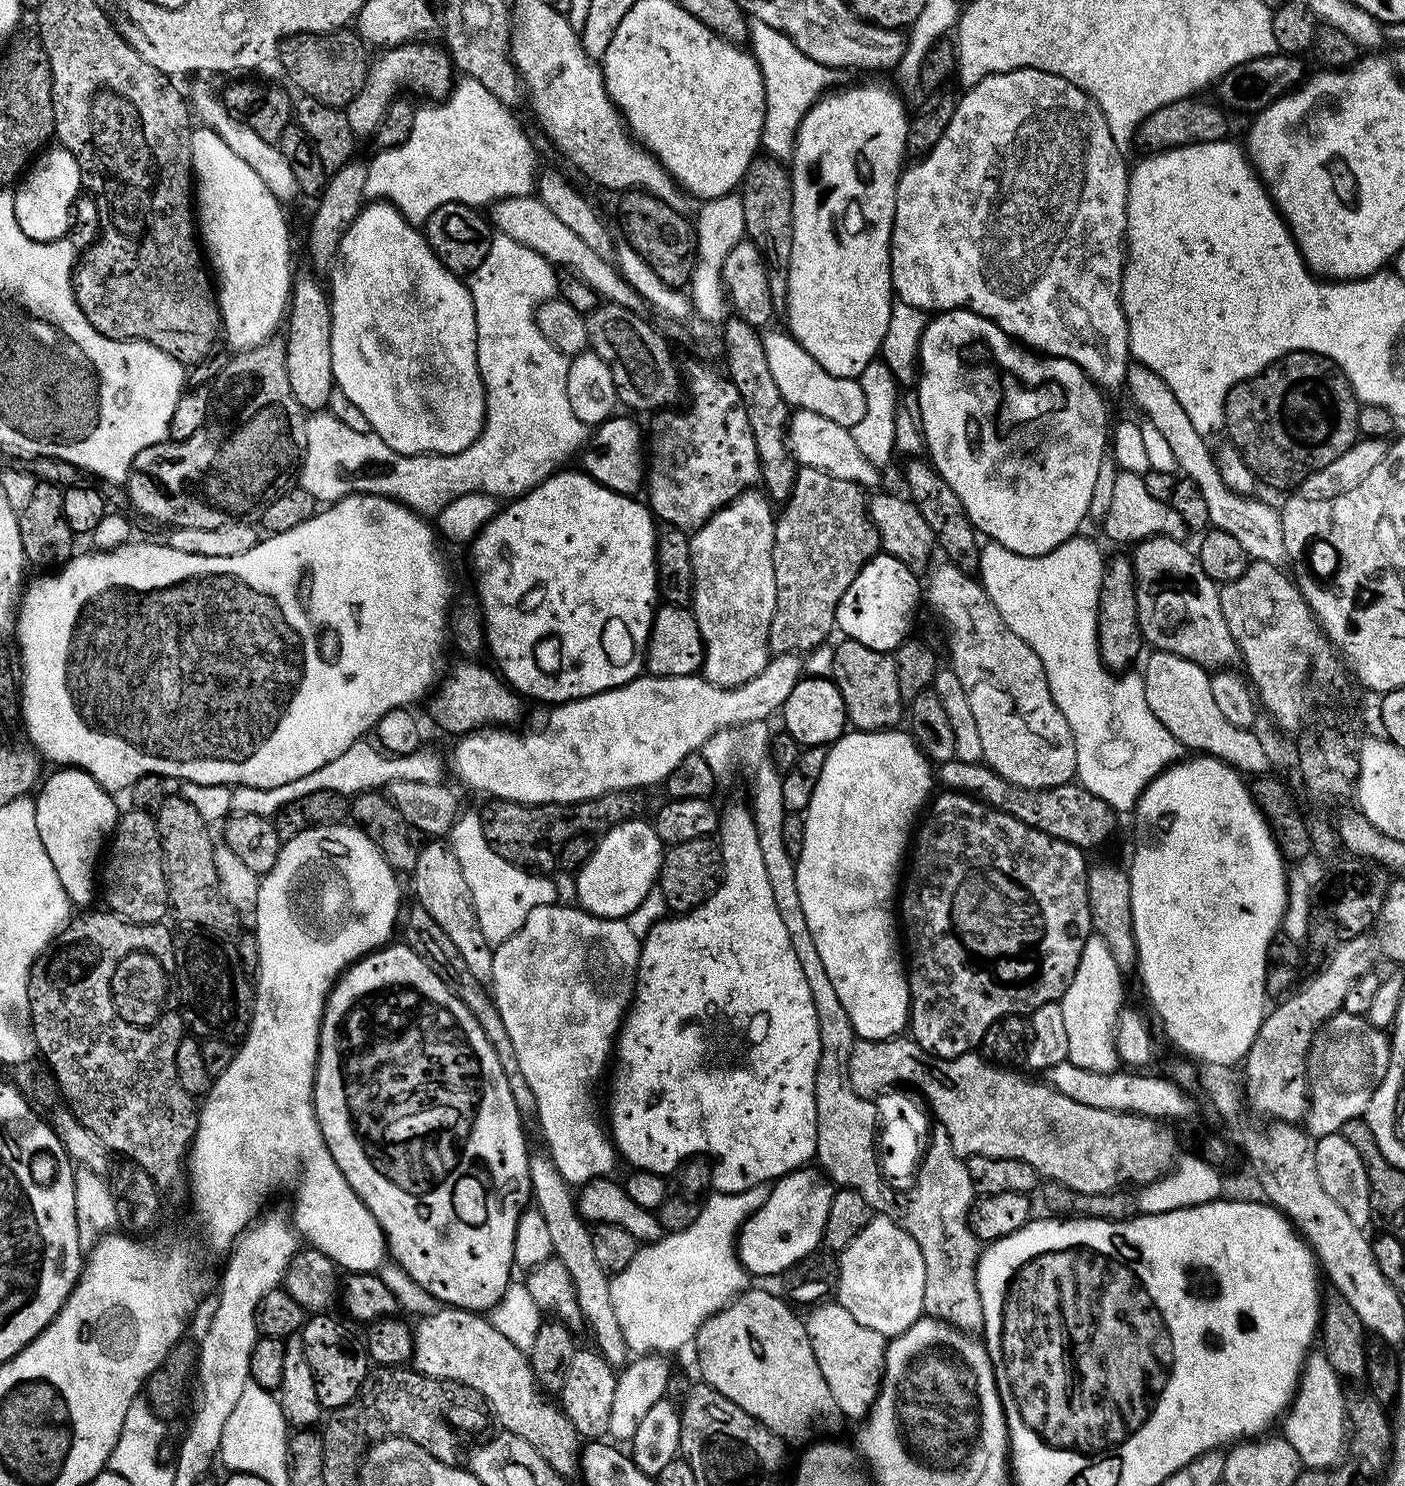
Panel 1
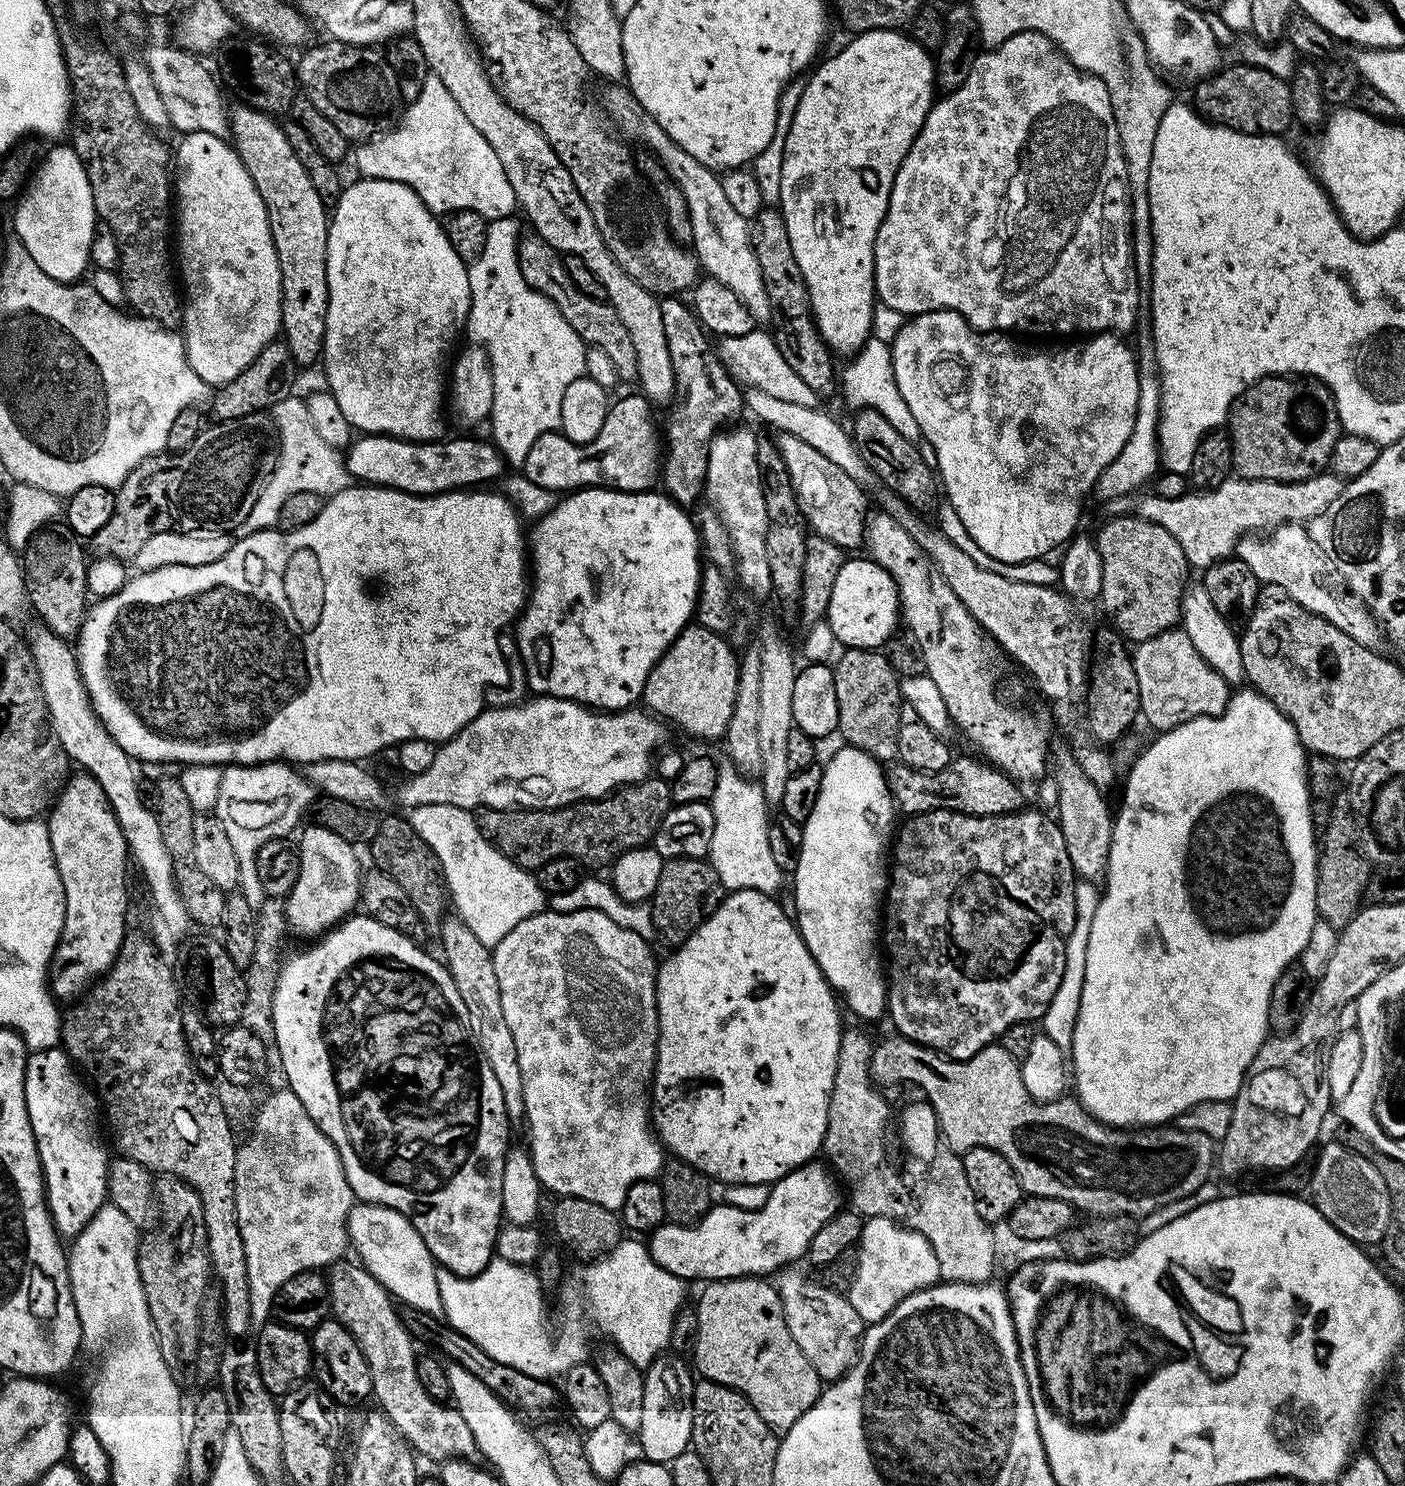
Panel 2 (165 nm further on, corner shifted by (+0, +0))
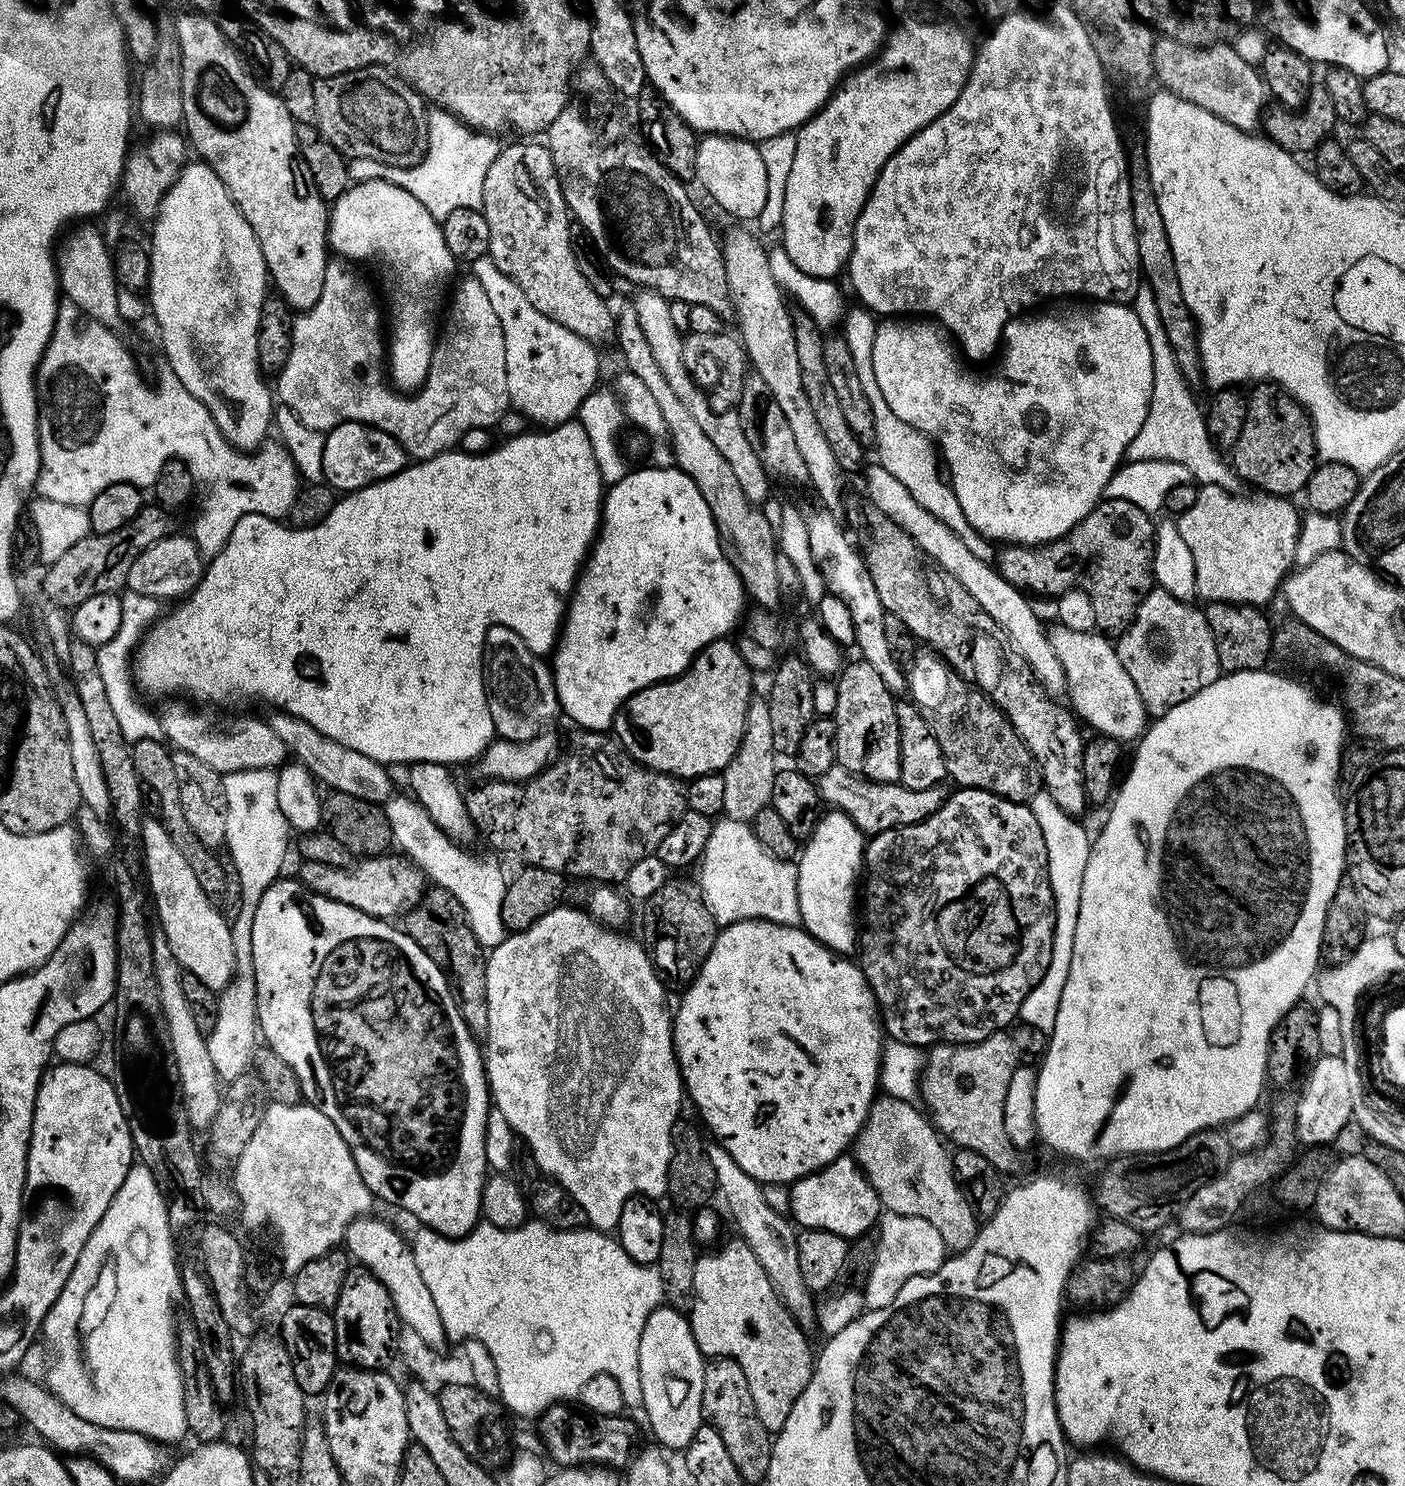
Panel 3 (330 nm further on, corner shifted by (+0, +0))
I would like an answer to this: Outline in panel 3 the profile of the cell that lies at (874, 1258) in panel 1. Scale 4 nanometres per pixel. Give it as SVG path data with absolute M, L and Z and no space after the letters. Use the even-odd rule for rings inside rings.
M885 1211L878 1221L880 1236L876 1240L874 1270L870 1270L862 1285L865 1309L890 1306L898 1298L898 1290L915 1276L931 1276L946 1259L946 1247L934 1226L924 1218L907 1217L906 1214Z

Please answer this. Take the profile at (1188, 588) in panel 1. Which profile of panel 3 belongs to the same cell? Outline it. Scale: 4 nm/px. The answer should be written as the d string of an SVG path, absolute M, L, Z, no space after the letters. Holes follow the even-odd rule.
M1104 498L1065 536L1035 546L1008 544L995 553L994 564L1004 575L1006 582L1028 594L1037 592L1040 596L1057 598L1073 586L1078 586L1089 595L1091 605L1094 606L1096 628L1109 637L1118 638L1132 624L1132 620L1136 617L1136 608L1154 587L1152 559L1155 537L1156 524L1151 515L1143 512L1132 502Z

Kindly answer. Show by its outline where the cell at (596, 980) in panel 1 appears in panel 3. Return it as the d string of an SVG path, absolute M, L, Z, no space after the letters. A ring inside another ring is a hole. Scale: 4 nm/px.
M557 906L538 918L526 930L505 935L498 947L486 956L486 1002L490 1022L486 1037L484 1071L488 1073L488 1090L491 1103L510 1122L513 1133L528 1143L532 1156L545 1177L563 1186L573 1204L580 1209L583 1219L591 1227L606 1233L615 1229L622 1214L626 1198L631 1196L663 1197L668 1190L668 1163L674 1147L672 1128L681 1115L680 1103L685 1103L684 1082L680 1079L680 1067L672 1045L672 1016L664 1005L665 981L658 975L648 949L639 939L623 936L623 931L609 928L587 911Z

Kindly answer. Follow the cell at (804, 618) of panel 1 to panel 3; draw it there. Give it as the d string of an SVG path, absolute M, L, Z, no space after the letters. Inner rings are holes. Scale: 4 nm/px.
M753 698L746 710L742 742L722 773L726 782L726 806L723 815L727 819L750 822L754 814L758 814L758 810L771 805L774 778L778 771L776 760L778 753L774 750L774 738L770 731L770 706L767 699Z

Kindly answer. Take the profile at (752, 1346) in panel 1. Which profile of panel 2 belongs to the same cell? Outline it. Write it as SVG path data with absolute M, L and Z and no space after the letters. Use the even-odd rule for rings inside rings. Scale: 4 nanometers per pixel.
M755 1276L714 1280L703 1285L700 1301L694 1304L698 1318L695 1371L706 1380L733 1388L758 1410L758 1418L770 1430L783 1434L818 1402L822 1391L820 1375L810 1366L810 1358L798 1350L782 1310L775 1283Z

